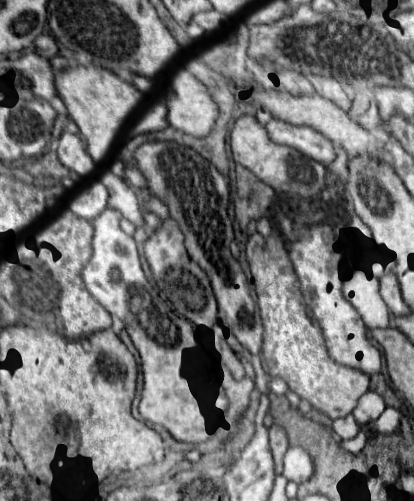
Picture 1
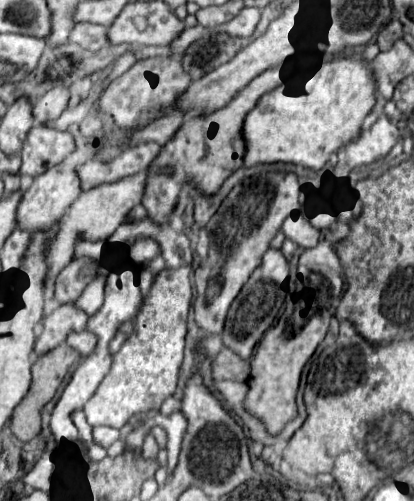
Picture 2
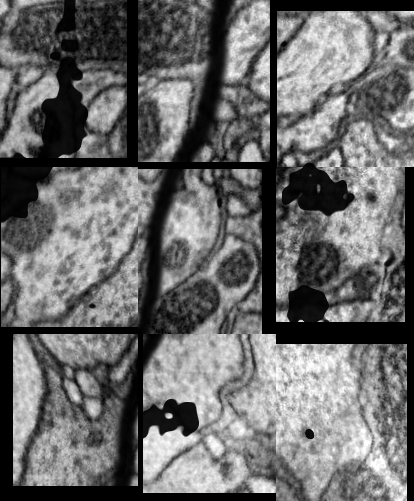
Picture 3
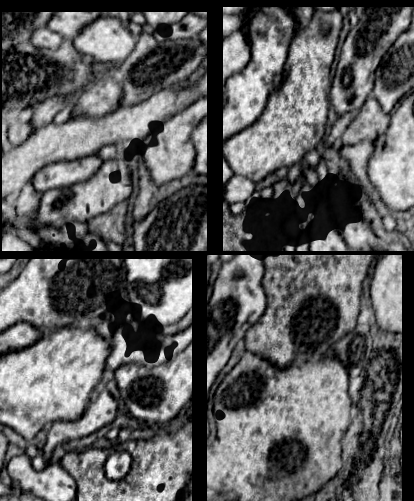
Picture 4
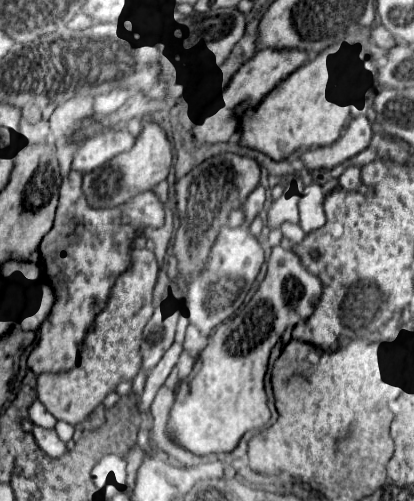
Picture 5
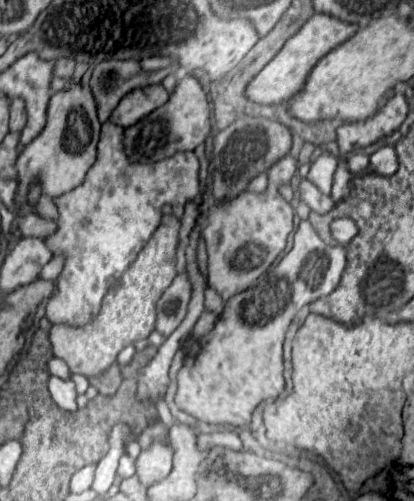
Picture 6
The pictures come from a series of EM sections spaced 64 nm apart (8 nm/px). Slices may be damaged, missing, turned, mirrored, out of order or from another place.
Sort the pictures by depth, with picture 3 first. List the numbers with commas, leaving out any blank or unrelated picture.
3, 6, 5, 1, 4, 2

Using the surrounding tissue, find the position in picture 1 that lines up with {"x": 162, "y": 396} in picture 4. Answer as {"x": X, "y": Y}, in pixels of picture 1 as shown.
{"x": 10, "y": 132}

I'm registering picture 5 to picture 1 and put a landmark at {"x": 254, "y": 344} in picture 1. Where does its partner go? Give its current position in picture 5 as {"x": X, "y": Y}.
{"x": 152, "y": 352}

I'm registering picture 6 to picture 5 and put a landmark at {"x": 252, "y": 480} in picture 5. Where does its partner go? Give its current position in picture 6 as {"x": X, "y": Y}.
{"x": 262, "y": 449}

